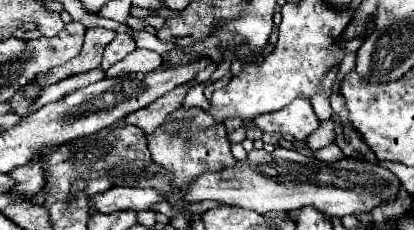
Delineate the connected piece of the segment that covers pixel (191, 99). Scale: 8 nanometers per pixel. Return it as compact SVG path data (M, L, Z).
M196 85L192 91L188 91L188 95L184 97L184 103L182 103L186 109L190 107L200 107L200 109L206 109L208 105L208 99L204 97L204 85Z

